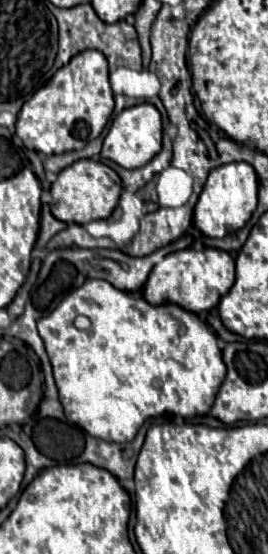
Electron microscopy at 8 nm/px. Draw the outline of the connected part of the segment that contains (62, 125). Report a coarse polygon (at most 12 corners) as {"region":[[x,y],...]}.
{"region":[[86,50],[20,110],[46,156],[82,150],[114,110],[108,64]]}

